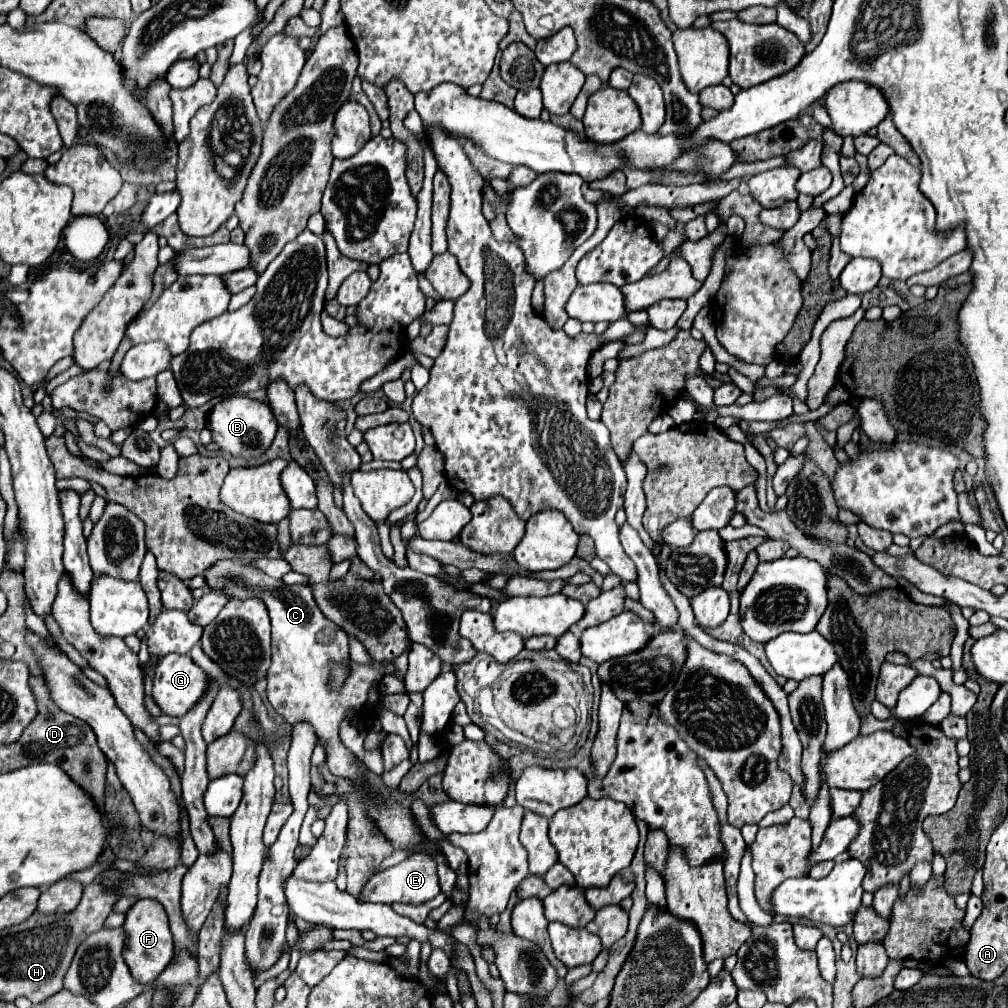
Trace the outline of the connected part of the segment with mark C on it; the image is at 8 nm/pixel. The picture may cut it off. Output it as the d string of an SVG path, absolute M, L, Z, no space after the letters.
M220 560L216 566L206 570L204 576L208 588L224 588L230 598L258 596L264 600L272 620L272 664L266 674L266 694L270 704L290 724L300 720L310 722L318 734L318 740L326 744L330 772L360 782L360 772L354 766L354 756L338 738L338 726L350 708L356 708L362 718L374 716L372 712L364 710L364 704L370 686L384 676L384 666L380 662L374 662L372 666L352 662L352 676L348 676L344 688L340 692L328 692L324 684L324 680L328 680L328 660L344 660L344 656L348 656L348 638L342 628L338 628L320 612L310 586L286 586L282 580L274 580L260 570L248 568L240 560Z

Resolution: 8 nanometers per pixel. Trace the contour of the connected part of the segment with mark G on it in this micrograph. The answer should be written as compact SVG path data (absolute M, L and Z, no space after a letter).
M168 654L154 668L152 698L164 714L180 718L200 700L208 678L190 656Z

